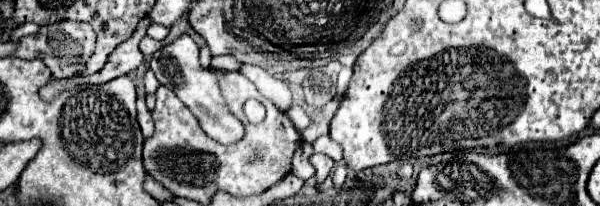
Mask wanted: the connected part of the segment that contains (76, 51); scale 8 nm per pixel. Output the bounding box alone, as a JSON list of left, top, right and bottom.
[16,21,96,79]

